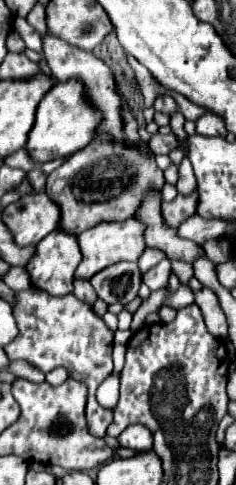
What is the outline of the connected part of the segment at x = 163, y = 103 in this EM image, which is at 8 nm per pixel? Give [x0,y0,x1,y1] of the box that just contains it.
[154,94,176,114]

